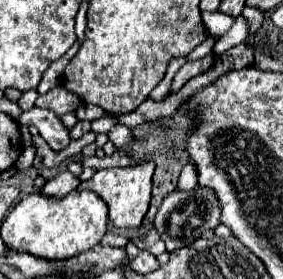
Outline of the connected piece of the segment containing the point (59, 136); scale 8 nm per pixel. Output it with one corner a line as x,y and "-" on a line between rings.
35,106
27,112
23,112
19,122
27,124
27,126
35,126
39,130
39,134
43,136
43,140
53,150
63,150
71,142
69,128
61,122
61,118
53,110
45,110
45,108

